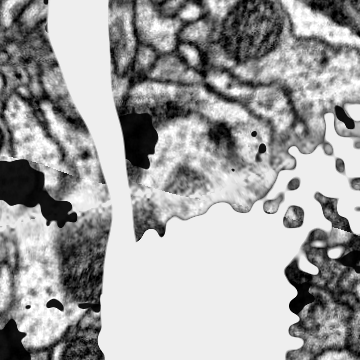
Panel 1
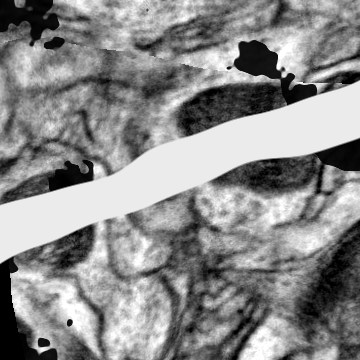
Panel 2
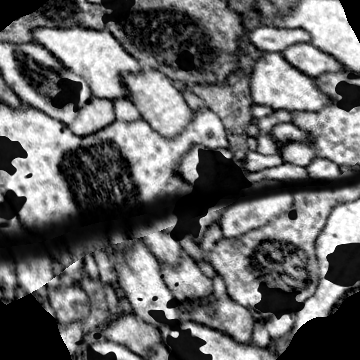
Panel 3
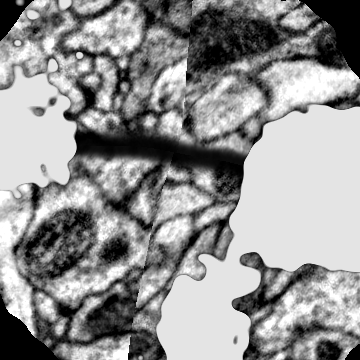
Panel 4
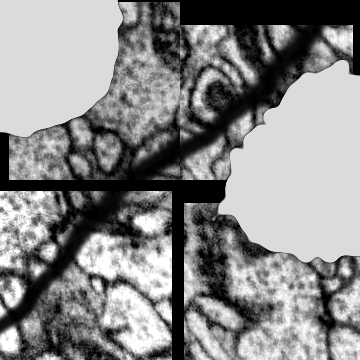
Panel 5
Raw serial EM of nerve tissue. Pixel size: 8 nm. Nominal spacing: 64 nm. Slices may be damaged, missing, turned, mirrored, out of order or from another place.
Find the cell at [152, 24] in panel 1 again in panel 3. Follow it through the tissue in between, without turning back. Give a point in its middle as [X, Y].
[187, 282]

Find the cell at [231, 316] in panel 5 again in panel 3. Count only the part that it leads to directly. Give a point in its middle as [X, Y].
[95, 114]

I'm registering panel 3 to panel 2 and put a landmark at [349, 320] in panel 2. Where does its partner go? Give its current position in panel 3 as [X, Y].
[232, 32]

